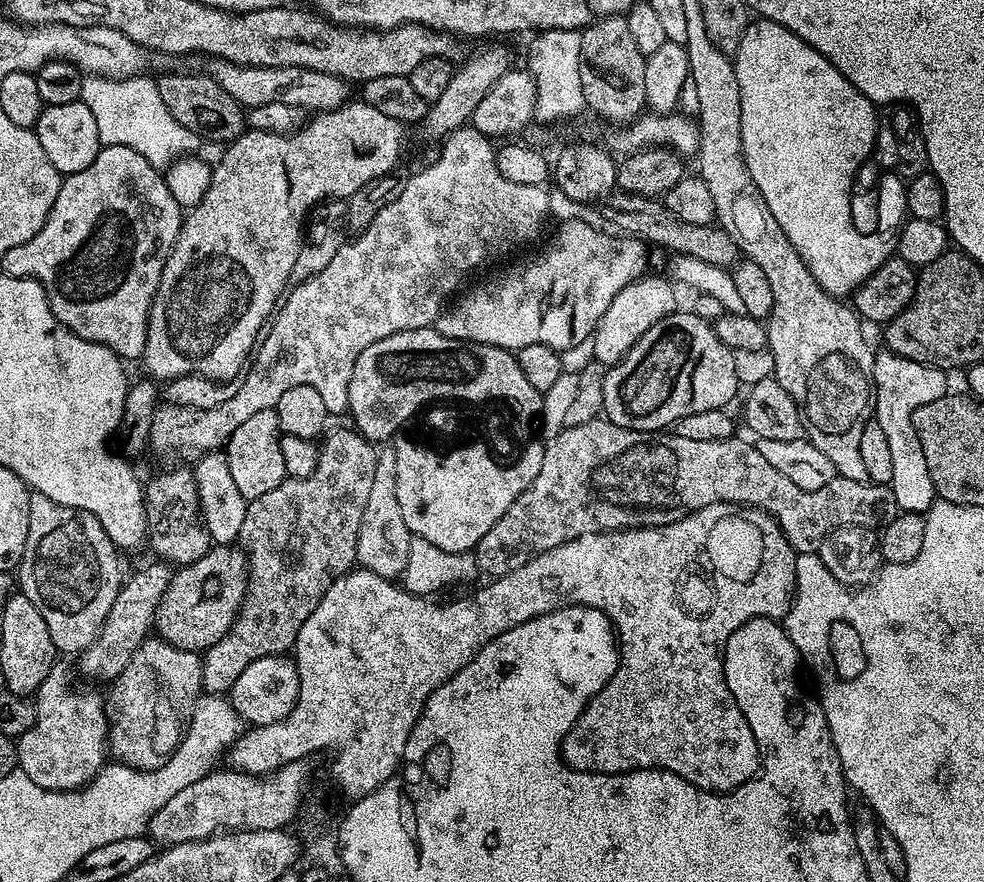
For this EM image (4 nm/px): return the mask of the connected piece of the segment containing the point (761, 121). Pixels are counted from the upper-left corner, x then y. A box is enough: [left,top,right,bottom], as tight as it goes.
[734,18,908,297]

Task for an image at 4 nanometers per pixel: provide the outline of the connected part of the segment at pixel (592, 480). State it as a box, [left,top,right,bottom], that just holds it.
[474,418,900,577]

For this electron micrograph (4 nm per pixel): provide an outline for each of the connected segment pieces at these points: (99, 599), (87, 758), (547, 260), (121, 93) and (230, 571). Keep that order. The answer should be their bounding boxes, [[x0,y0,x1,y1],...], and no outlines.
[[18,492,122,654],[16,662,109,792],[435,220,648,353],[80,75,202,169],[155,546,248,654]]

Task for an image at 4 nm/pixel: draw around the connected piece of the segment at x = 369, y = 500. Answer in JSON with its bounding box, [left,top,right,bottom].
[356,446,413,581]

